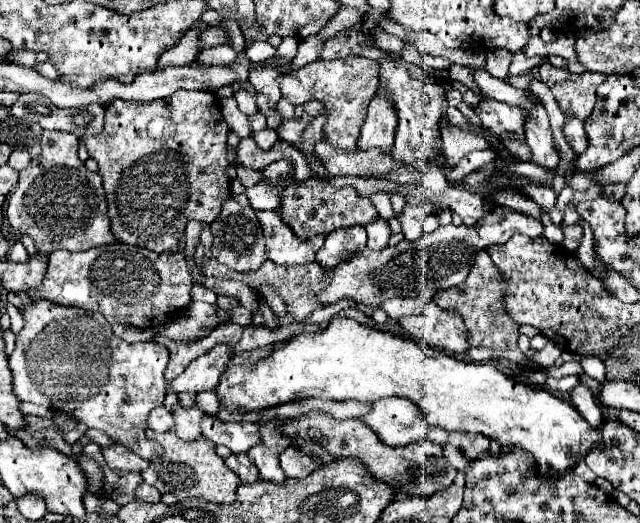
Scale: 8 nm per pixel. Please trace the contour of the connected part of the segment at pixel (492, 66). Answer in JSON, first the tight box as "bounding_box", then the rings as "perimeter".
{"bounding_box":[487,49,513,79],"perimeter":[[[509,49],[487,51],[487,71],[497,79],[505,79],[509,75],[511,57],[513,57],[513,53]]]}

